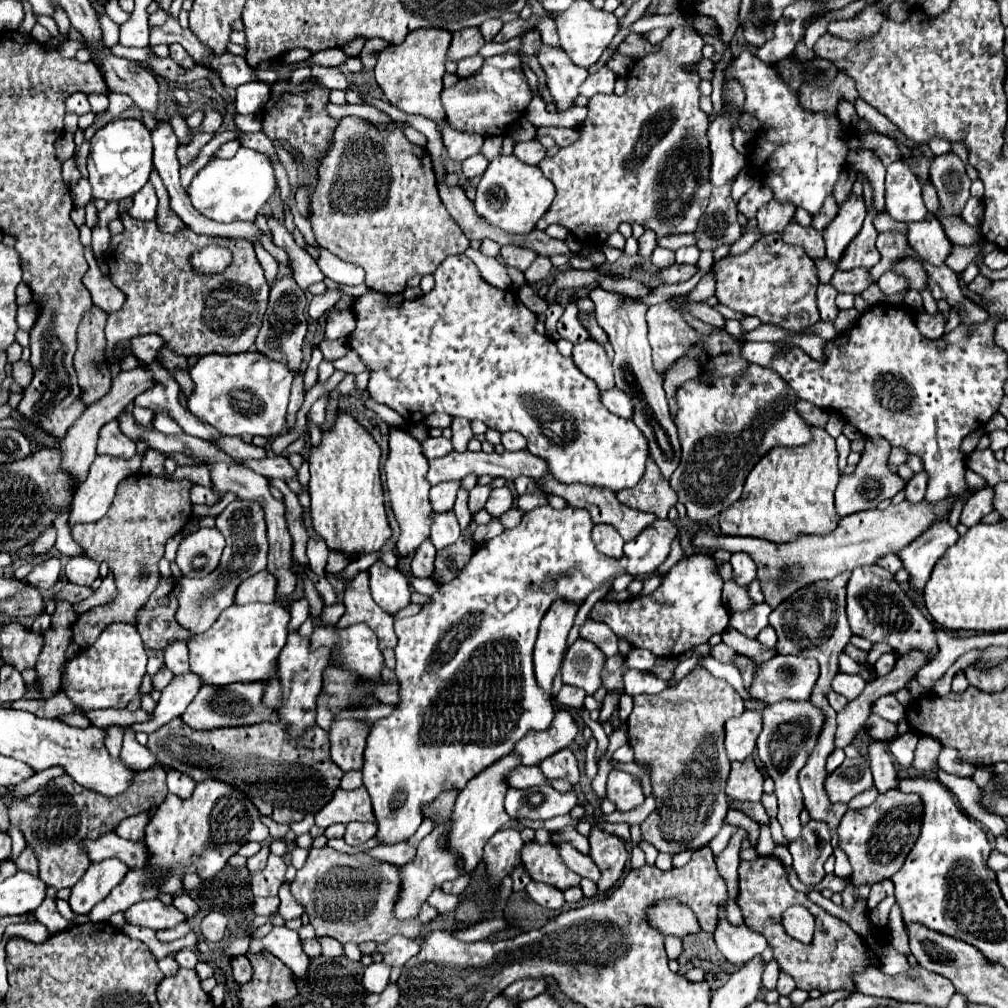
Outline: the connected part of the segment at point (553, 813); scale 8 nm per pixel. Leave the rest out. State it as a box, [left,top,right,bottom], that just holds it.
[505,783,577,819]

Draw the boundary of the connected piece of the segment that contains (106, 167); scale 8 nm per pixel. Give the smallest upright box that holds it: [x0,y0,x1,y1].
[87,117,153,201]

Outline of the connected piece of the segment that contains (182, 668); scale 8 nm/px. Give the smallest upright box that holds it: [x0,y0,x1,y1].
[164,641,189,675]

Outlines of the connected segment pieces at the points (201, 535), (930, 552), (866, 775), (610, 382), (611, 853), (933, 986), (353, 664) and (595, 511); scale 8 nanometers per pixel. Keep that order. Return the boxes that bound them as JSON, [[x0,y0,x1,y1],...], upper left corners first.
[[175,527,223,577],[895,515,959,595],[825,757,873,803],[573,339,615,391],[589,823,629,891],[853,967,955,1007],[311,625,383,679],[537,475,657,541]]

